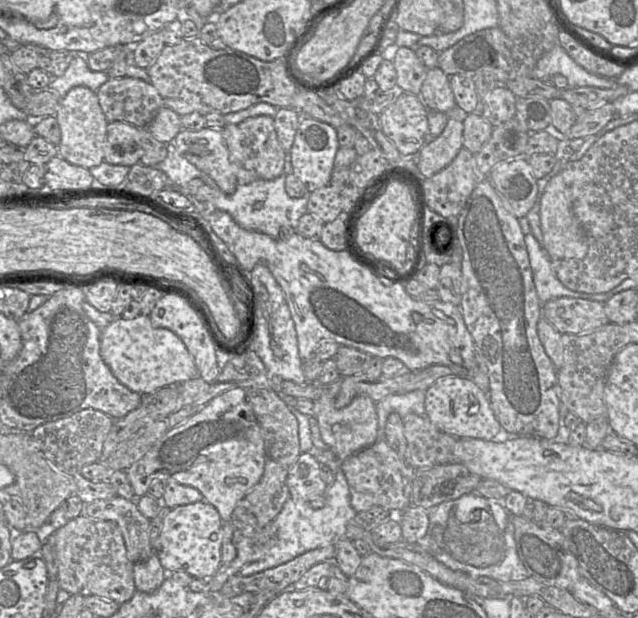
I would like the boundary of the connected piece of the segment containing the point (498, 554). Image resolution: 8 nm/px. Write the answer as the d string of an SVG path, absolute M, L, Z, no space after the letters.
M470 492L426 510L429 518L428 530L417 543L448 568L473 576L485 576L497 582L520 581L528 578L528 573L516 550L514 525L511 521L513 515L507 511L502 500L488 499L476 492Z

